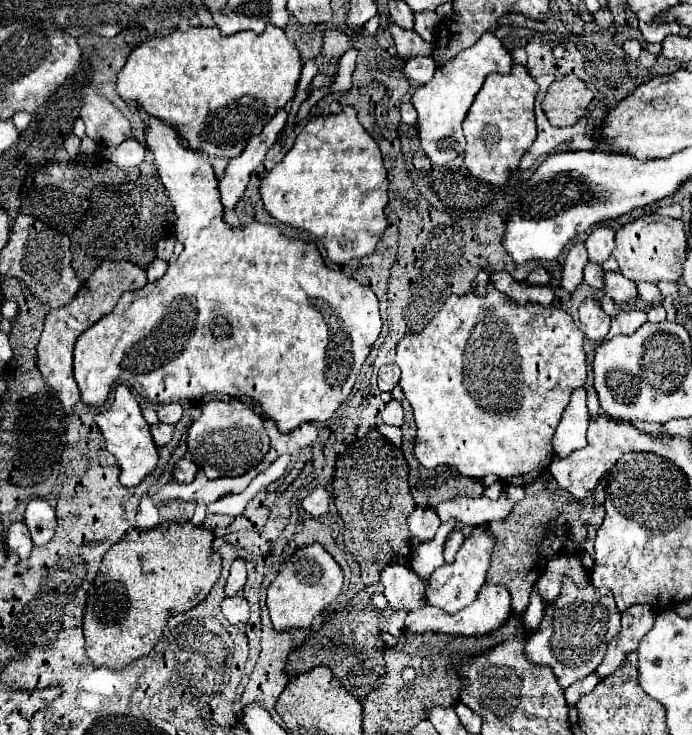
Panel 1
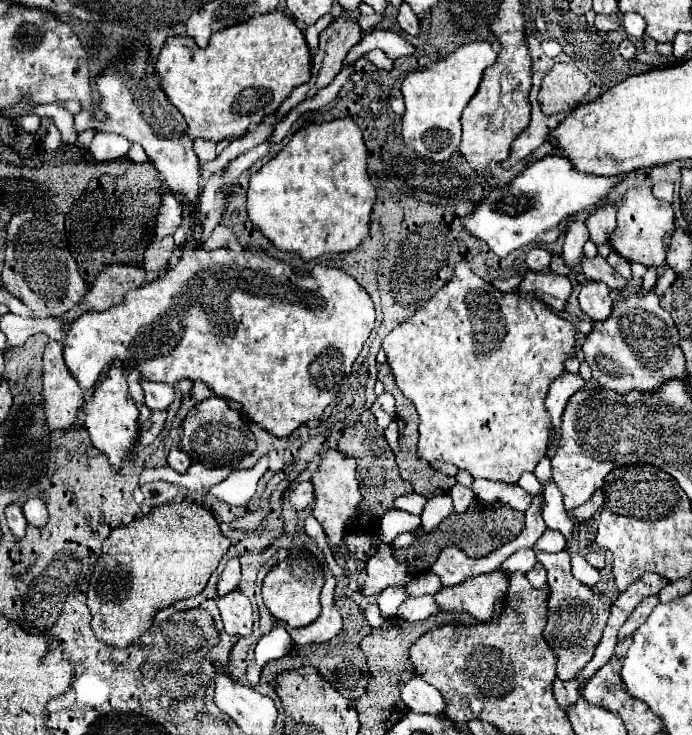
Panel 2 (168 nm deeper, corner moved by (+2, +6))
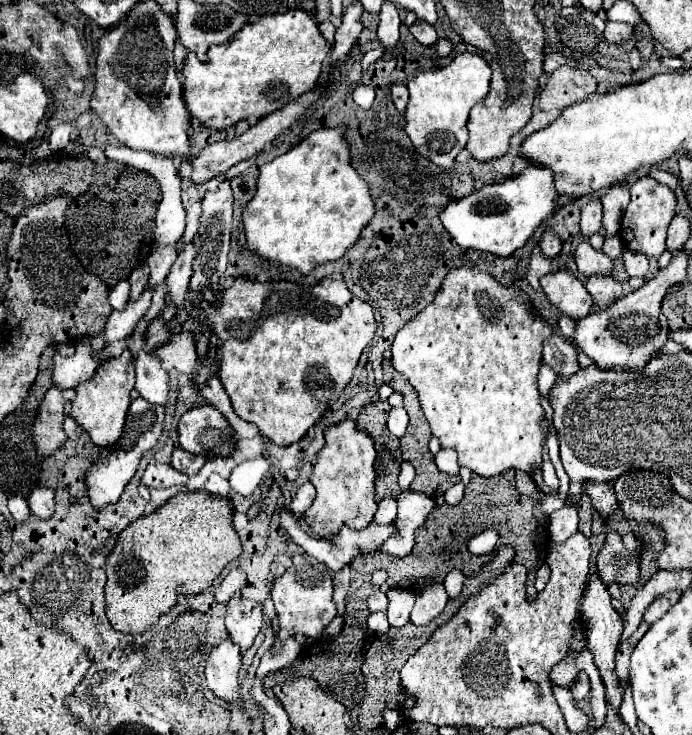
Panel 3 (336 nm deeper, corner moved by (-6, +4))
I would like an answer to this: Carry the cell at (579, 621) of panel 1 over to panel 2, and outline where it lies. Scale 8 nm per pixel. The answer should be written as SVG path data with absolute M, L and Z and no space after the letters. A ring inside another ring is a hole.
M566 552L558 554L538 554L536 558L548 570L548 624L544 628L544 638L553 648L558 658L558 672L560 680L572 680L594 656L594 650L602 638L602 630L610 616L612 600L606 594L594 592L590 586L580 584L570 574L570 556Z

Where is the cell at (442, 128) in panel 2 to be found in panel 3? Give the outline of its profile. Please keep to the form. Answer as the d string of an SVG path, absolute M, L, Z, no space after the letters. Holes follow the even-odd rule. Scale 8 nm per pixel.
M464 52L458 54L446 68L436 72L420 72L408 82L410 102L406 106L404 130L420 156L442 168L454 164L454 158L460 150L464 150L468 140L468 112L488 94L490 74L492 70L480 54Z

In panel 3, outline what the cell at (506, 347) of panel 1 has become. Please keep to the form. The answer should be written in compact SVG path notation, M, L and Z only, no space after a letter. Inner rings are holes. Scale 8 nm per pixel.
M452 268L446 274L444 284L440 286L436 298L418 316L408 320L398 330L394 344L392 344L392 366L414 384L418 398L420 398L420 404L422 404L422 410L426 414L426 420L432 428L432 436L436 436L440 440L442 448L454 448L458 452L458 464L468 466L478 476L496 476L496 474L502 474L510 468L530 472L532 464L538 464L538 466L542 464L540 418L544 418L544 410L542 410L540 400L538 400L540 392L538 392L536 382L538 382L538 370L542 364L542 342L552 334L552 326L544 318L532 318L528 314L528 306L530 306L530 298L520 288L506 288L506 286L498 284L488 272L482 272L478 268Z

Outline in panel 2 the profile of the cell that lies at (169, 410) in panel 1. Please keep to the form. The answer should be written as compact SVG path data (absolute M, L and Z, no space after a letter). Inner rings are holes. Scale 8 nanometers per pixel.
M140 382L146 396L146 406L150 410L168 410L174 400L174 388L154 382Z

